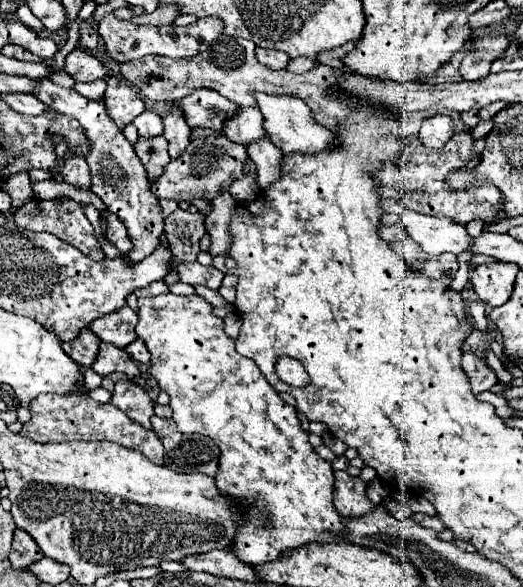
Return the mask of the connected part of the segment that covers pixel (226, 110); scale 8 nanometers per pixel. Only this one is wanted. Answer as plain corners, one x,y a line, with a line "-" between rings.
194,90
190,96
174,102
178,108
184,110
186,124
190,128
210,128
220,130
228,118
238,112
238,106
228,98
222,98
214,90

